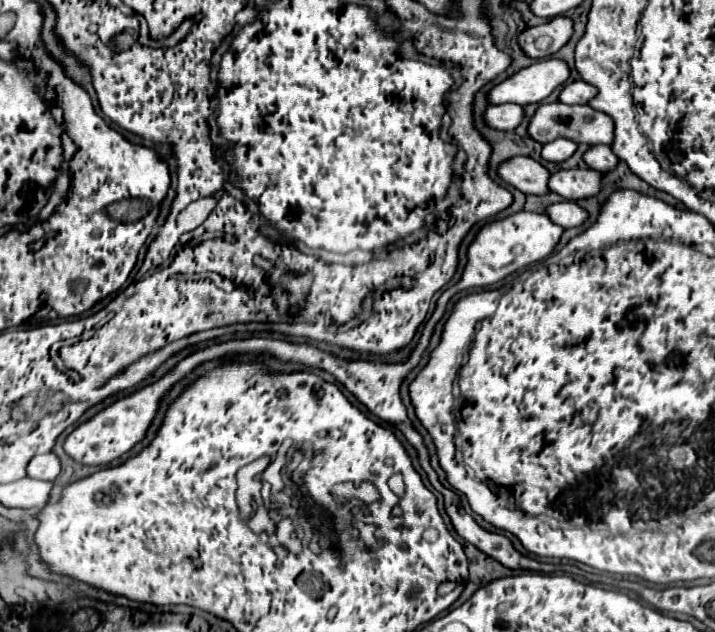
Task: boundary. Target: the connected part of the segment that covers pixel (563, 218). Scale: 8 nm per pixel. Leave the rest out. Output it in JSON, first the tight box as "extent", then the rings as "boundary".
{"extent":[545,201,587,229],"boundary":[[[561,201],[561,203],[555,203],[555,205],[549,205],[545,209],[545,215],[555,221],[557,225],[561,225],[563,229],[569,229],[569,227],[577,227],[581,225],[585,219],[587,219],[587,211],[581,209],[577,203],[573,201]]]}

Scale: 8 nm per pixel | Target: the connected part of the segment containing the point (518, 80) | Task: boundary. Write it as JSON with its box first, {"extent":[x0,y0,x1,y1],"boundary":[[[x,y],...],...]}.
{"extent":[487,59,569,105],"boundary":[[[543,59],[537,61],[515,75],[507,77],[487,93],[487,101],[493,105],[499,103],[517,103],[529,105],[543,101],[555,87],[563,85],[569,79],[569,67],[561,59]]]}

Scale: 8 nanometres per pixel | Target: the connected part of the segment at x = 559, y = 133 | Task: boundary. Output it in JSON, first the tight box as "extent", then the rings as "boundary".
{"extent":[527,103,613,145],"boundary":[[[543,103],[537,107],[535,115],[529,119],[527,133],[541,145],[553,141],[553,139],[571,139],[573,143],[585,143],[585,145],[611,145],[613,141],[613,121],[601,113],[591,109],[589,105],[565,105],[565,103]]]}

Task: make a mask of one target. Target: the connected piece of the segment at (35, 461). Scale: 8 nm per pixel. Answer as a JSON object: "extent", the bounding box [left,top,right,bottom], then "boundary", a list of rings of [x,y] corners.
{"extent":[27,453,61,481],"boundary":[[[55,453],[35,455],[27,465],[27,477],[41,481],[53,481],[59,475],[59,471],[61,471],[61,463]]]}

